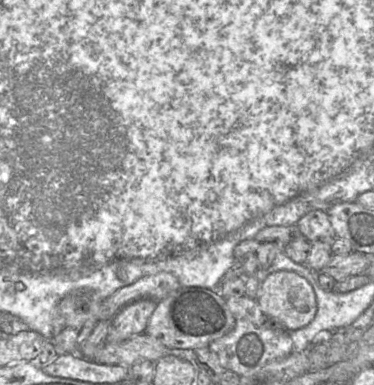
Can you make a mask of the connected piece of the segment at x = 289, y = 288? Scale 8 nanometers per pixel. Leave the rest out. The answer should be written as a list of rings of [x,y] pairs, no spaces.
[[[276,271],[261,283],[257,303],[262,312],[288,331],[308,325],[317,312],[316,296],[309,282],[296,272]]]

